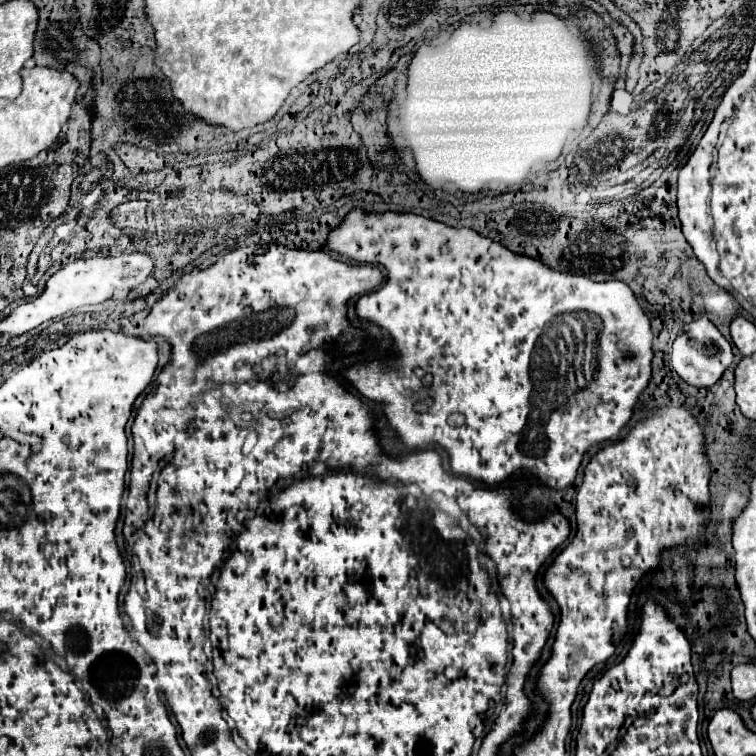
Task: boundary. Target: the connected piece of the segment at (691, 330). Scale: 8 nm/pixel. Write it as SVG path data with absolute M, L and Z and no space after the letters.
M705 318L685 324L685 328L677 334L673 342L671 364L675 372L679 374L679 378L691 386L713 386L721 378L725 368L731 364L731 360L733 360L733 352L731 352L729 342L715 328L715 324Z

